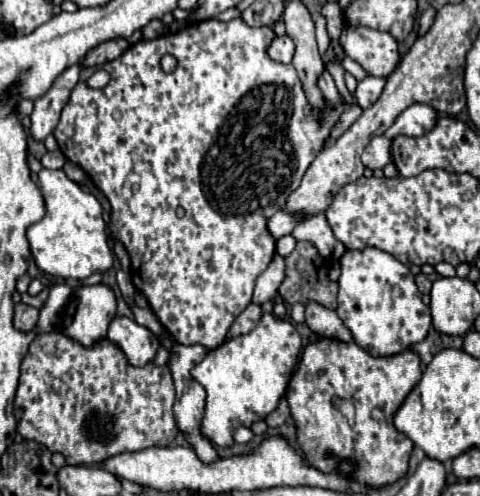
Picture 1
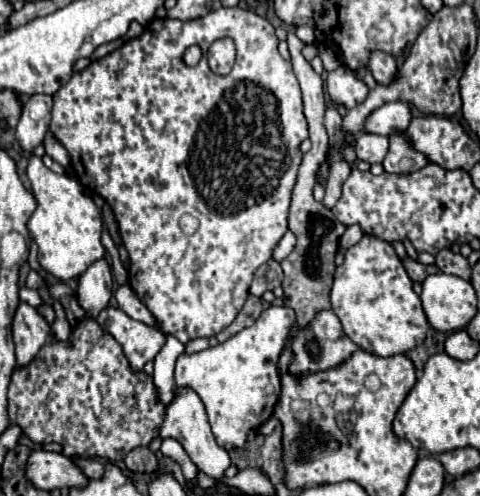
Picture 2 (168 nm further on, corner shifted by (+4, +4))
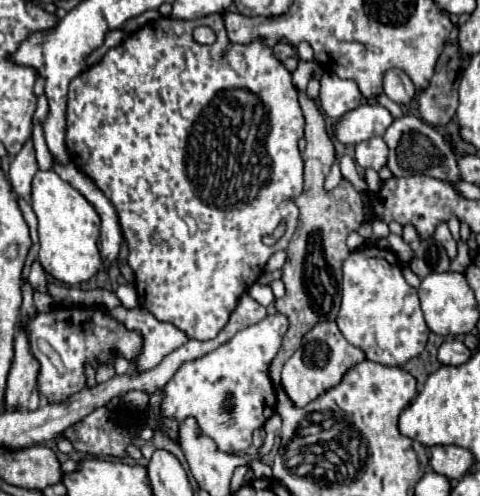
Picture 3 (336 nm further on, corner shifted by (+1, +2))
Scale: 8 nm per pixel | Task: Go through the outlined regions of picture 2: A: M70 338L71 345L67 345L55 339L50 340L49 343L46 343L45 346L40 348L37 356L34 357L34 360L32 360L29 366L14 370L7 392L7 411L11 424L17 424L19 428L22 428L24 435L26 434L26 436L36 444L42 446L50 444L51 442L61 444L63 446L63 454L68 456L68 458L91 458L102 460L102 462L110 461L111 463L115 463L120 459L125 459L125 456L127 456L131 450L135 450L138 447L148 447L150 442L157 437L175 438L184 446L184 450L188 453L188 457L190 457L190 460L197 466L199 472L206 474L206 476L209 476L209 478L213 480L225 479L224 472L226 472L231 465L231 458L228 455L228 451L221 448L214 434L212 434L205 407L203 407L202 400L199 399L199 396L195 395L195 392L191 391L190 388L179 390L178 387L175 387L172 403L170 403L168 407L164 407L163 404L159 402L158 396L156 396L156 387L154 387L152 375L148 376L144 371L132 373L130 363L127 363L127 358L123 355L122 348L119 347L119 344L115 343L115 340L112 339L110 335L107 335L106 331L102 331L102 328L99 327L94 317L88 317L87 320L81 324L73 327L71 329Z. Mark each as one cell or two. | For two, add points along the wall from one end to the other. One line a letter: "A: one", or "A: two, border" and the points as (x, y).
A: two, border (167, 407), (164, 410), (164, 417), (157, 432), (158, 436)

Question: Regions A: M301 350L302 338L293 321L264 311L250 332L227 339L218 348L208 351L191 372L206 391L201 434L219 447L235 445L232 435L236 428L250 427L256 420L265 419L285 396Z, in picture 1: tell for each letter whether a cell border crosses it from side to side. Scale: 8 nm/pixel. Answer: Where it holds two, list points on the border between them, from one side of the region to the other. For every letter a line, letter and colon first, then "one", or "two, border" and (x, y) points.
A: one

